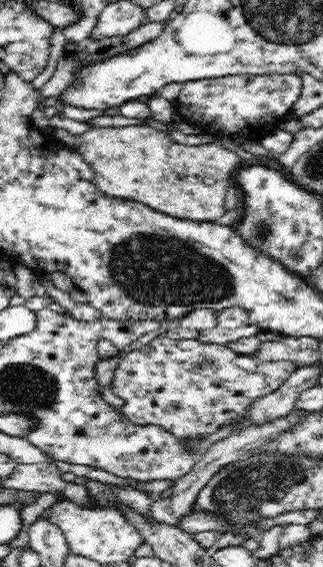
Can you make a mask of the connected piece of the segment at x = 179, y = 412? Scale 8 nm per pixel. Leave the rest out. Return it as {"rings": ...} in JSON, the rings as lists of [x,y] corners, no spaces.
{"rings":[[[166,336],[154,338],[140,350],[124,352],[119,350],[118,369],[114,370],[111,389],[124,400],[120,412],[132,424],[156,424],[174,434],[178,439],[198,439],[217,432],[221,426],[229,425],[240,416],[248,416],[256,400],[278,390],[299,368],[296,362],[263,362],[255,355],[243,355],[227,348],[226,345],[205,344],[198,340],[170,340]]]}

